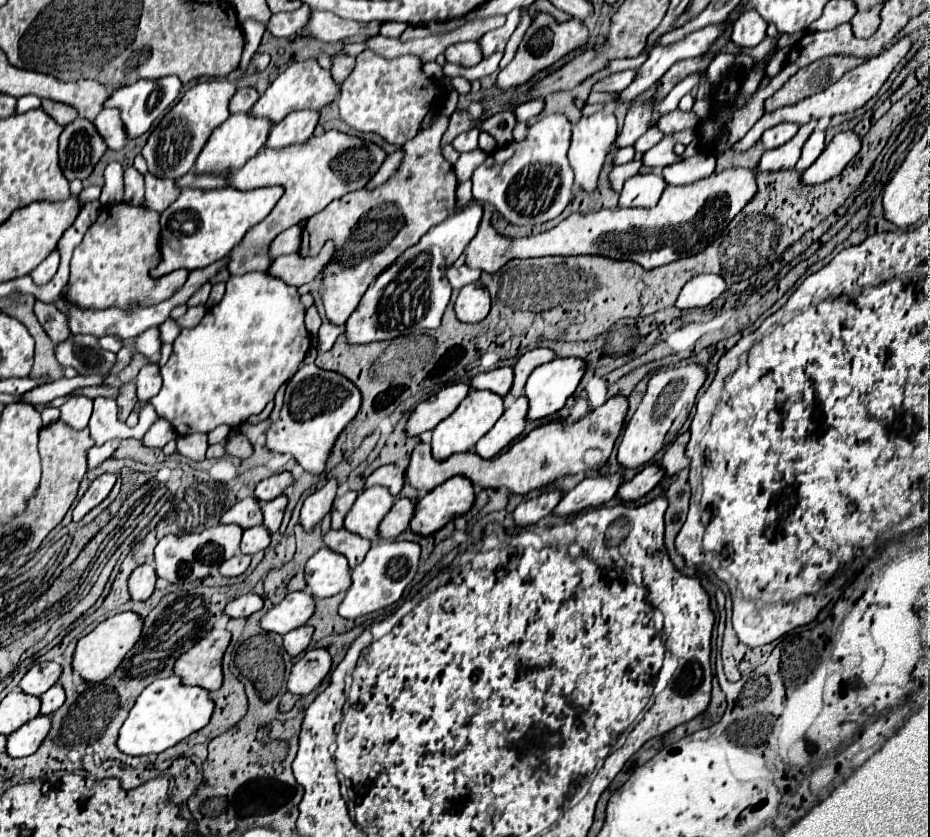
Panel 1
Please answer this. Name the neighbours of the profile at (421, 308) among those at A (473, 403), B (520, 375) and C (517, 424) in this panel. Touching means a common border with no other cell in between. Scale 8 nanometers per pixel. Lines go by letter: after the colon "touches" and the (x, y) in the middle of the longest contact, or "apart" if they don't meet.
A: apart
B: apart
C: apart

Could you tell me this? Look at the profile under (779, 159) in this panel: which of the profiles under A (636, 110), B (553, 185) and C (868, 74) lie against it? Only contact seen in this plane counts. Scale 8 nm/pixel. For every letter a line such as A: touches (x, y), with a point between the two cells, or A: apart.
A: apart
B: apart
C: touches (808, 121)

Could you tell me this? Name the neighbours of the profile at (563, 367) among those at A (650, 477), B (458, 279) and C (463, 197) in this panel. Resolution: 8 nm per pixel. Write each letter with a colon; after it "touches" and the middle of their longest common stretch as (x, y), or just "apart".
A: apart
B: apart
C: apart

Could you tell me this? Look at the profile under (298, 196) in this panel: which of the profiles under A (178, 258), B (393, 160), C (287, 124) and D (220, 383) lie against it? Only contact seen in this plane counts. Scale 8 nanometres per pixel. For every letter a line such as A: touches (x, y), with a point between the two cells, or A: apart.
A: touches (265, 216)
B: touches (375, 172)
C: touches (288, 145)
D: touches (249, 271)

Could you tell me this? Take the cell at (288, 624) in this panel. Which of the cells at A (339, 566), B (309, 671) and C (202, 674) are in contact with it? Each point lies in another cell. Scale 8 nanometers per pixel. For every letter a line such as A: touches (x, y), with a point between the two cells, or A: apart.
A: touches (310, 594)
B: apart
C: apart

